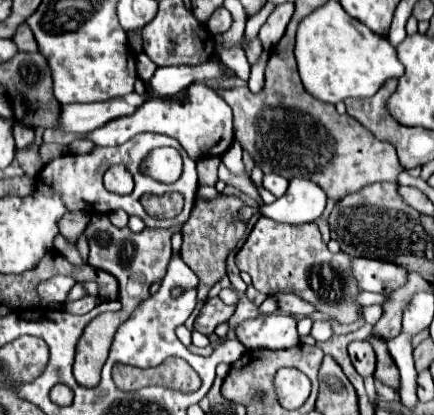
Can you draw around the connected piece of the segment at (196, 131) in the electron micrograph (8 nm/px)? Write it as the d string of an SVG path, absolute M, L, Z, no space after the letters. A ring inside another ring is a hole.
M195 83L195 89L187 89L187 105L181 105L175 101L163 101L163 99L159 99L159 101L149 99L133 115L125 115L125 117L107 121L105 125L87 133L85 139L93 141L99 147L103 147L103 145L113 147L113 145L123 145L137 133L151 131L151 133L163 133L163 135L177 139L191 159L199 159L205 155L221 157L233 143L231 119L233 119L231 107L225 103L225 99L215 89L211 89L203 83Z

